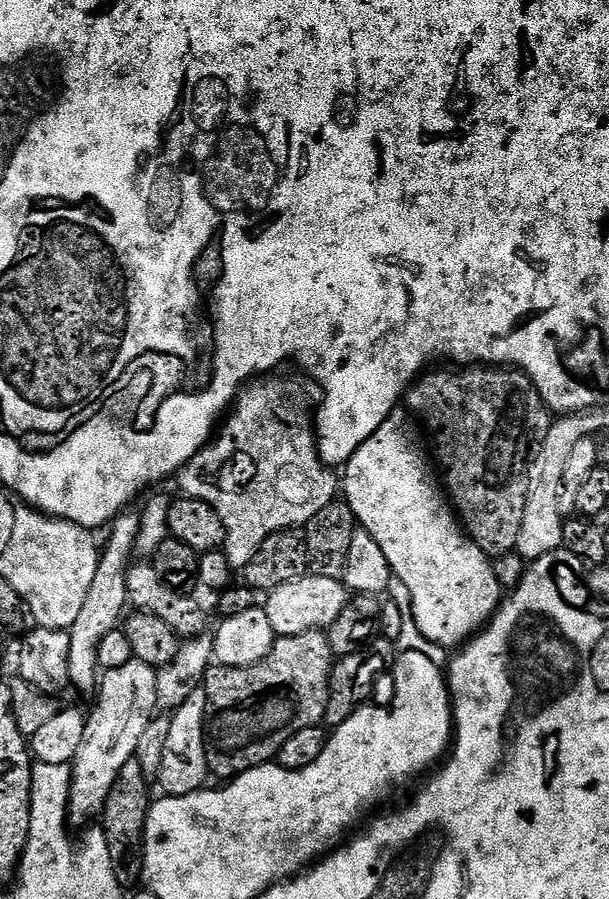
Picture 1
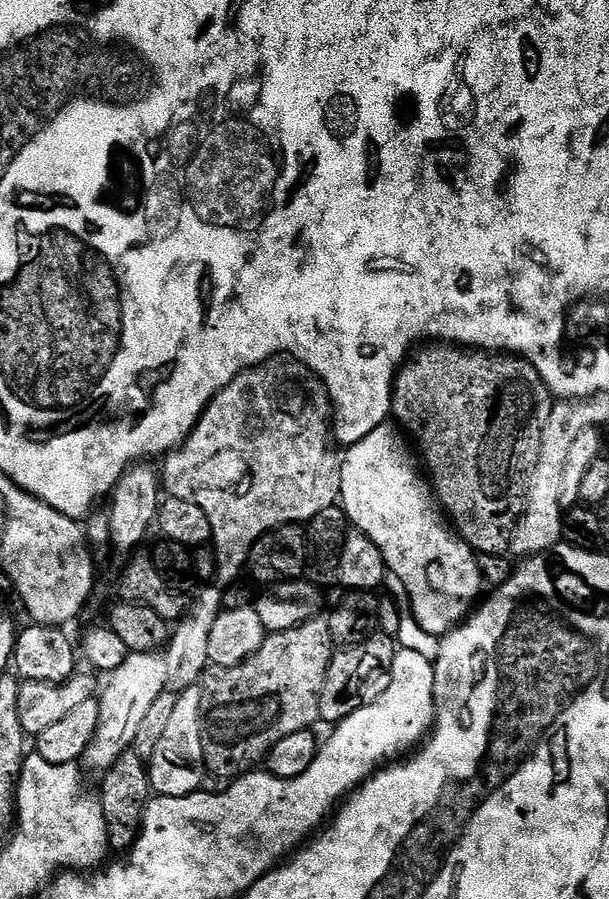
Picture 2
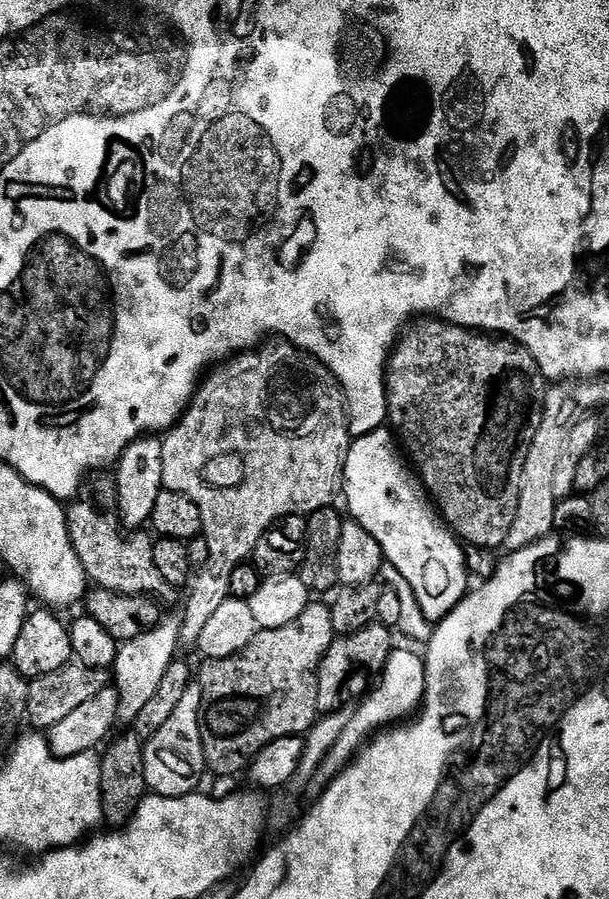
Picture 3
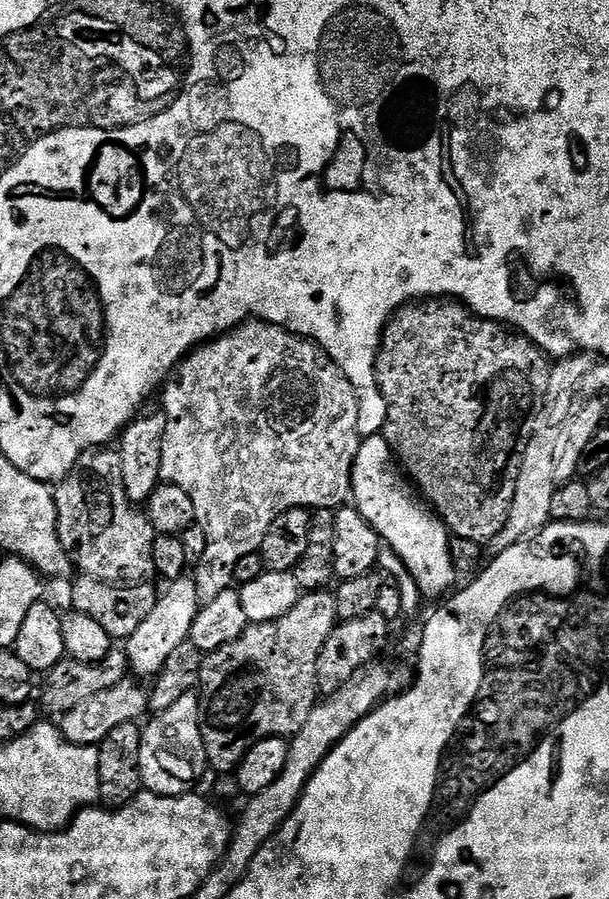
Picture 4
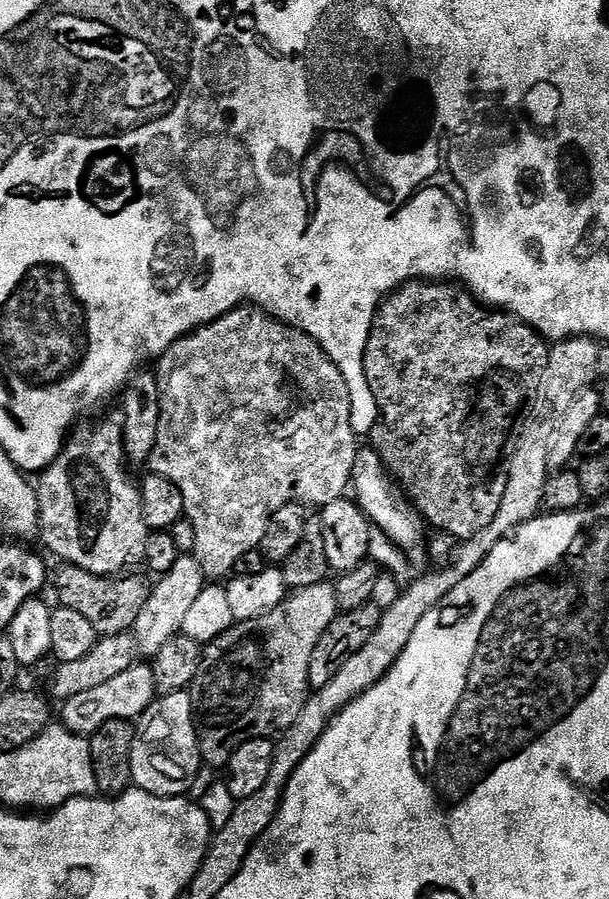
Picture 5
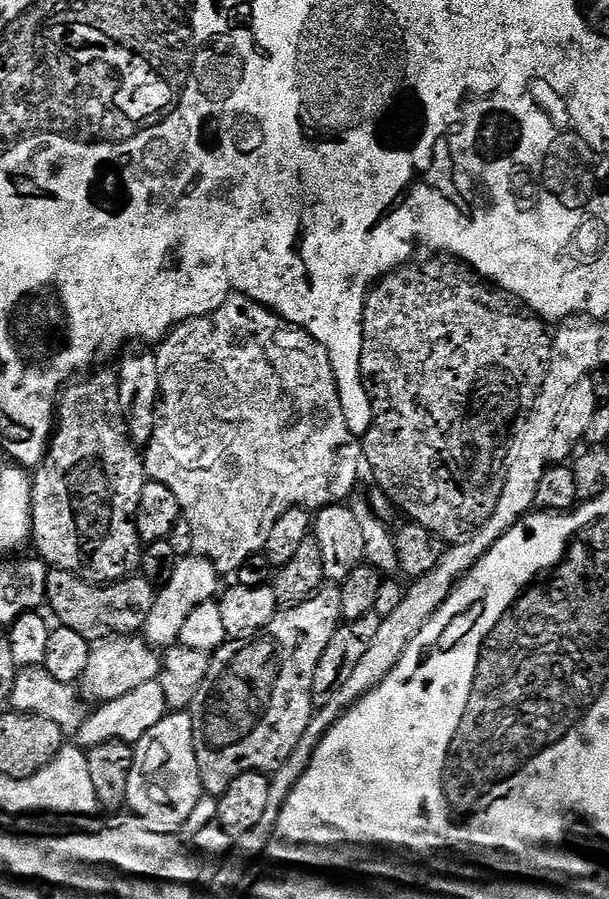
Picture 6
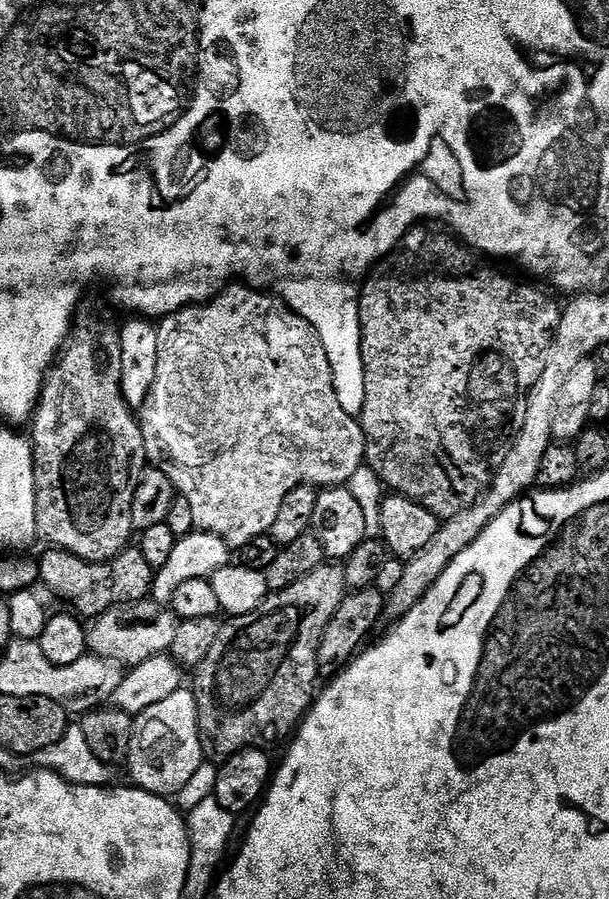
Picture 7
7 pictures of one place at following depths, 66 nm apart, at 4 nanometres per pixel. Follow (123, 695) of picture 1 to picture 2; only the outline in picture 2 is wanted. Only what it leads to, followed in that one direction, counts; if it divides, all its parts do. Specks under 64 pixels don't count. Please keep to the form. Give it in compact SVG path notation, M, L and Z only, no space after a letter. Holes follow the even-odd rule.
M157 651L137 652L134 662L131 659L122 662L122 666L111 672L107 680L108 685L105 688L103 685L98 696L98 730L94 730L94 738L82 757L85 765L88 763L90 767L97 768L97 773L100 774L107 772L110 766L114 766L114 762L118 762L122 753L135 745L142 718L146 718L147 711L154 704L154 698L158 698L167 689L165 655Z

